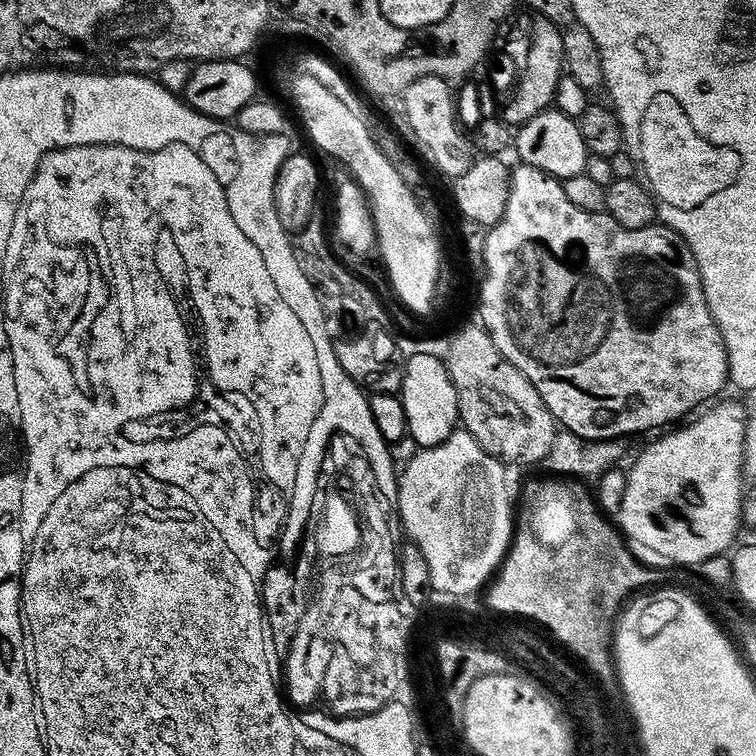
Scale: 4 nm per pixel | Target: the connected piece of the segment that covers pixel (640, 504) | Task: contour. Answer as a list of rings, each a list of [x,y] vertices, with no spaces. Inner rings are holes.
[[[723,400],[704,410],[709,412],[701,411],[693,424],[660,434],[665,436],[658,437],[626,472],[625,496],[618,513],[623,535],[676,564],[699,566],[711,556],[727,553],[736,531],[742,528],[746,415],[738,401]]]

